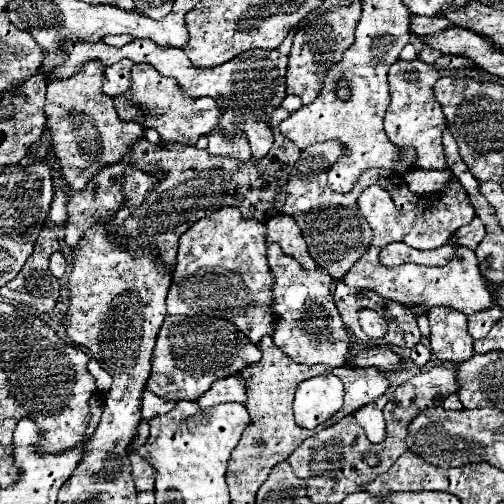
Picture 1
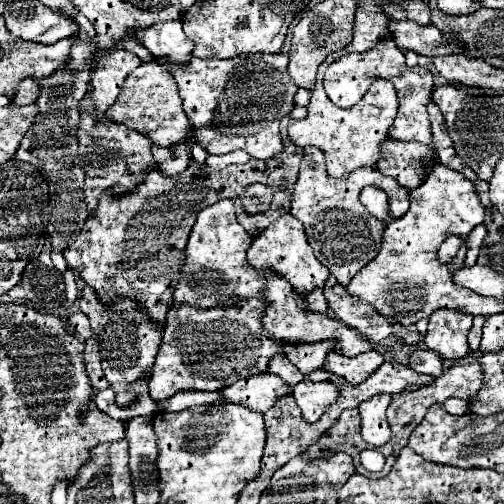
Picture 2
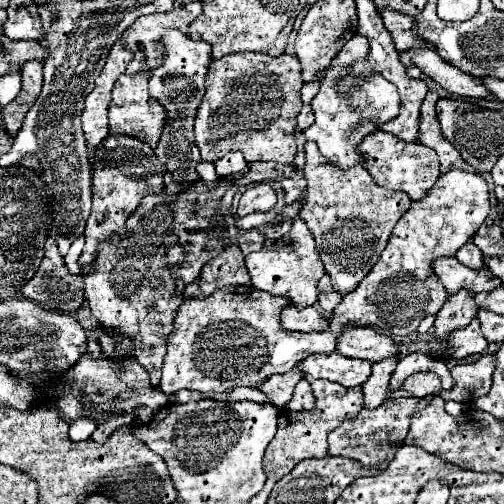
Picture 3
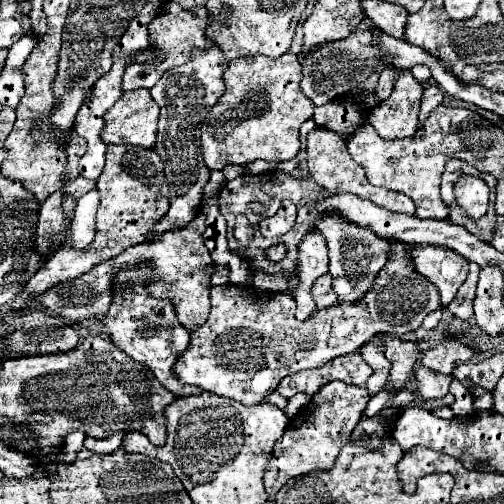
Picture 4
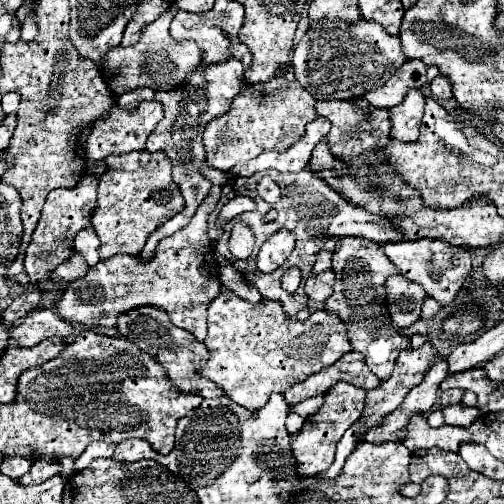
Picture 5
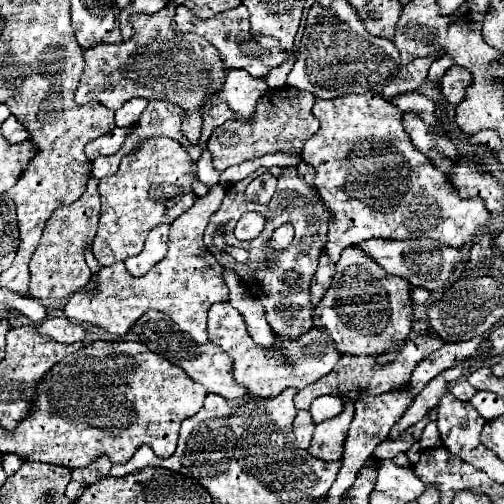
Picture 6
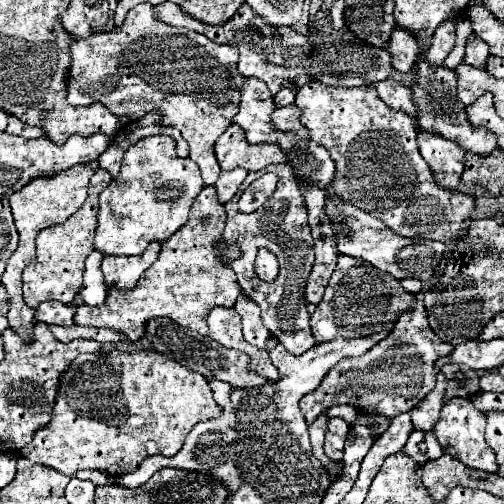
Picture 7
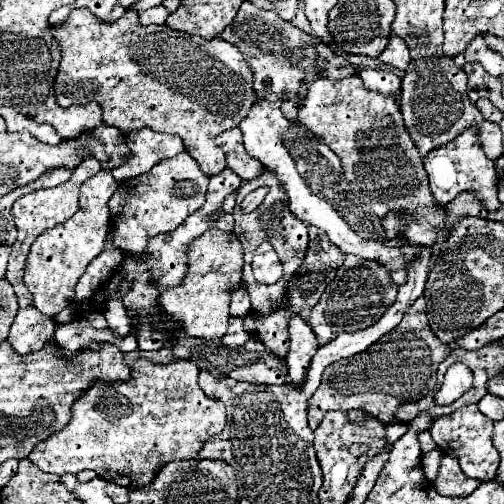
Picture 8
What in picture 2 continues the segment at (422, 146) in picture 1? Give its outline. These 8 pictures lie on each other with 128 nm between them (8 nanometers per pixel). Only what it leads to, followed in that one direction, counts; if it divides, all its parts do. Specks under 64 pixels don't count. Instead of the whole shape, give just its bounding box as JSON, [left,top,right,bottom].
[324,38,432,144]

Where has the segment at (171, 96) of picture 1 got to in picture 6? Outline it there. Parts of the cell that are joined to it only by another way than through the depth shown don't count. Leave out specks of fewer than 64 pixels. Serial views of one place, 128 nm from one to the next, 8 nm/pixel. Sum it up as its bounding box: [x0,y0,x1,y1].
[84,128,130,160]

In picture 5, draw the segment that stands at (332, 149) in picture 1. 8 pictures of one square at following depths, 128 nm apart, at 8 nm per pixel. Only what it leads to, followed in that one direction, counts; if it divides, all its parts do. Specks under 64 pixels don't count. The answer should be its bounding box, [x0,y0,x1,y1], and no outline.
[310,140,410,380]

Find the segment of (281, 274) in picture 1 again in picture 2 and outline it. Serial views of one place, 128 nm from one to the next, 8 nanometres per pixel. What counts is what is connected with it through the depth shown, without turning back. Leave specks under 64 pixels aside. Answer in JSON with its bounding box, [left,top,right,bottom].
[284,288,334,376]

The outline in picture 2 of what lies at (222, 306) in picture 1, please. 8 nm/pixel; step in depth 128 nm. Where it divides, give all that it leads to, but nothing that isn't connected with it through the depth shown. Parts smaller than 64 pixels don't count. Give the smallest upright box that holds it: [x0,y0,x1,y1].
[174,200,374,358]

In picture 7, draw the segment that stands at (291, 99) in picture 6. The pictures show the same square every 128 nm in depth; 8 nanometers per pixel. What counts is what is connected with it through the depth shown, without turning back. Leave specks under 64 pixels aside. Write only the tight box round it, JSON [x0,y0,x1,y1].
[214,104,310,172]

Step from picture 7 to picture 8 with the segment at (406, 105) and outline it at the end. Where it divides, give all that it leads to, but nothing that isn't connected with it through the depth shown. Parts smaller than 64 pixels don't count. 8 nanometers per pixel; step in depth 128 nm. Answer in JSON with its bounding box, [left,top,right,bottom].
[358,68,400,98]

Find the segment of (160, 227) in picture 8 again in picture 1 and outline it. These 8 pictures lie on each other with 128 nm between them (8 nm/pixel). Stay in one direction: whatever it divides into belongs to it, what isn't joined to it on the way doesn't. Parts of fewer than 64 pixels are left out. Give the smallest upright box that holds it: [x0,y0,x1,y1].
[46,60,144,192]

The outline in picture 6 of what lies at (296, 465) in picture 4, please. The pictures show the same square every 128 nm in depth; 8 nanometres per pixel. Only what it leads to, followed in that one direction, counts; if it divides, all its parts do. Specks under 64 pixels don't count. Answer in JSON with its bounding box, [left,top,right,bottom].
[308,398,354,462]

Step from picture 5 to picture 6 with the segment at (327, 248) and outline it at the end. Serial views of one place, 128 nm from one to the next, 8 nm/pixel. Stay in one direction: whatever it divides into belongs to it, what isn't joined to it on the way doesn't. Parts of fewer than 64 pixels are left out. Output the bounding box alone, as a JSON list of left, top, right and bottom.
[302,92,490,262]

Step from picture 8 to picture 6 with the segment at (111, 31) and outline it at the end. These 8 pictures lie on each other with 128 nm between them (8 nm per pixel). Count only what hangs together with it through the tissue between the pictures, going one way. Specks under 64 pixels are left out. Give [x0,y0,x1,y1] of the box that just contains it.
[74,4,228,186]

